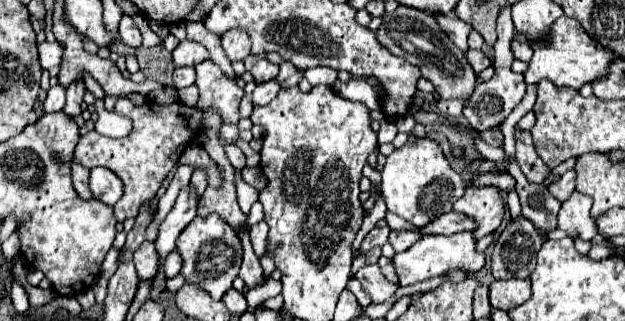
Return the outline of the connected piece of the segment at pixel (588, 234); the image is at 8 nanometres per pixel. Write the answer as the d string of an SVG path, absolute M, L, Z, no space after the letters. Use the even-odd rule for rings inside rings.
M574 191L572 197L568 197L562 203L562 209L558 213L558 229L566 231L570 237L592 241L598 233L596 233L596 223L590 217L590 207L592 199Z

